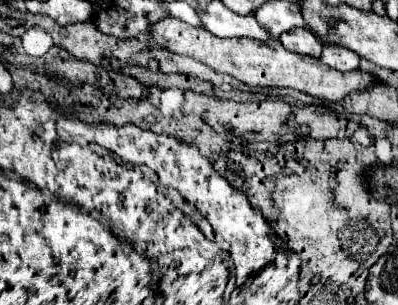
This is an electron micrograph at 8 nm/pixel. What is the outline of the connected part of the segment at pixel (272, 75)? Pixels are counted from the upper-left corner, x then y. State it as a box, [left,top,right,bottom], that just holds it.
[149,18,375,102]

